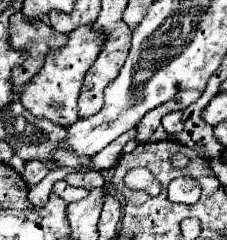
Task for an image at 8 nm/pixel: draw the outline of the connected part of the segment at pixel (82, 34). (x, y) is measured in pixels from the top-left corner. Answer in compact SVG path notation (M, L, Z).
M79 26L77 30L73 30L69 34L69 42L63 48L47 54L41 72L21 92L21 104L25 106L25 110L29 110L37 118L47 118L63 128L77 122L79 120L77 98L83 86L83 76L99 56L103 44L105 44L105 34L95 30L93 26Z

